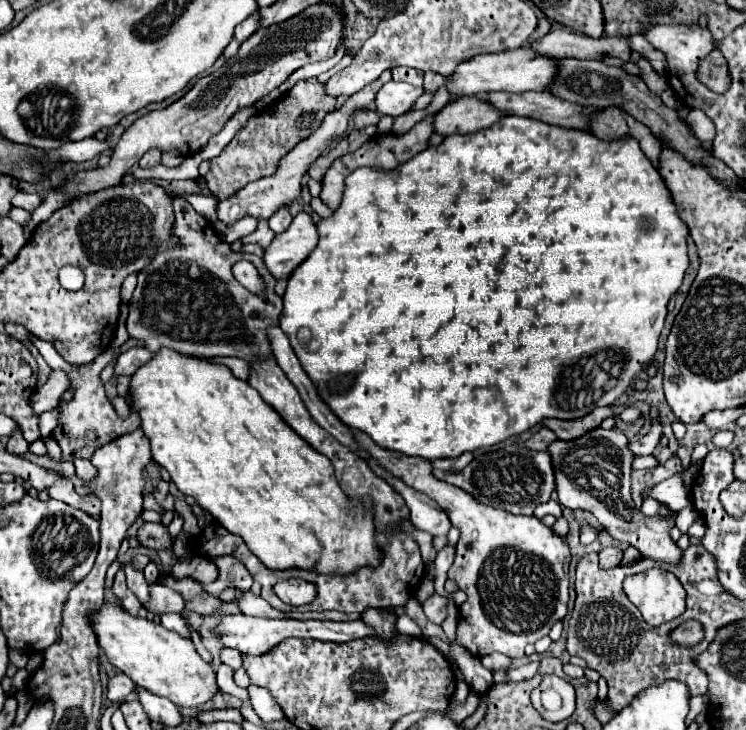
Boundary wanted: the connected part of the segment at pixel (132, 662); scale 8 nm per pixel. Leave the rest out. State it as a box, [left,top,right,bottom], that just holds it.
[90,602,218,706]

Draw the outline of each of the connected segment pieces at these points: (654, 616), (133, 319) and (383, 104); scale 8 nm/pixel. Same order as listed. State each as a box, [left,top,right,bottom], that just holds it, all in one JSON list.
[[624,568,684,626],[126,198,282,362],[376,82,422,116]]

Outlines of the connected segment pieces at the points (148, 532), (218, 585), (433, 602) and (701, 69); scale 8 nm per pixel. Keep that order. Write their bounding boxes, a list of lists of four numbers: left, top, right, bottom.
[[137,523,173,551],[204,556,252,596],[422,594,446,624],[698,59,730,92]]

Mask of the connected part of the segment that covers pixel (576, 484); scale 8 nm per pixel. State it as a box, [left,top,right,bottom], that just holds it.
[548,428,682,566]

